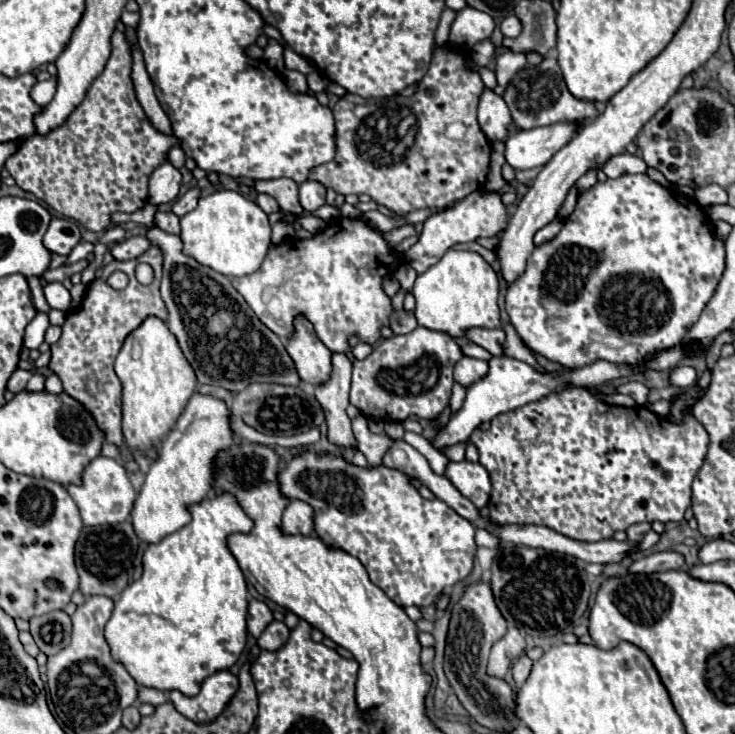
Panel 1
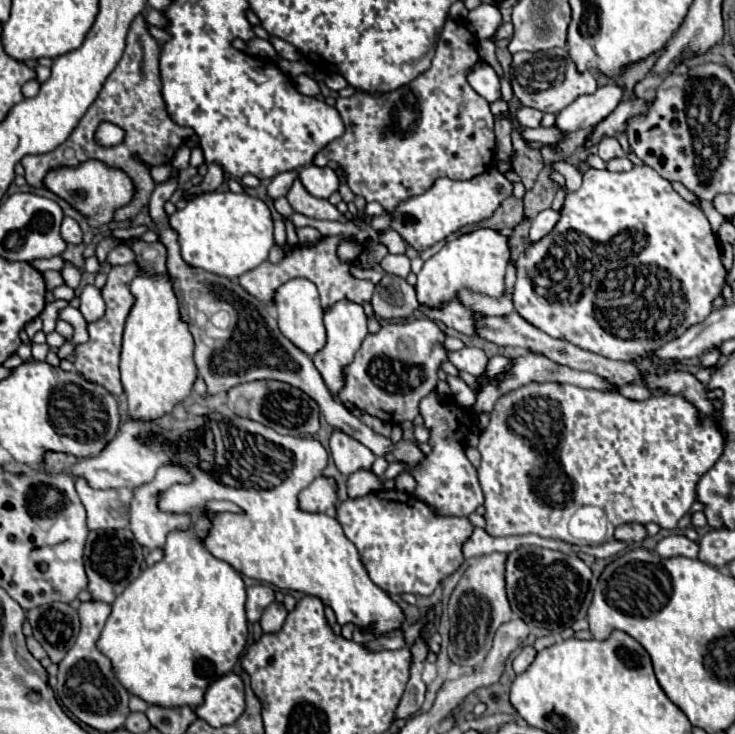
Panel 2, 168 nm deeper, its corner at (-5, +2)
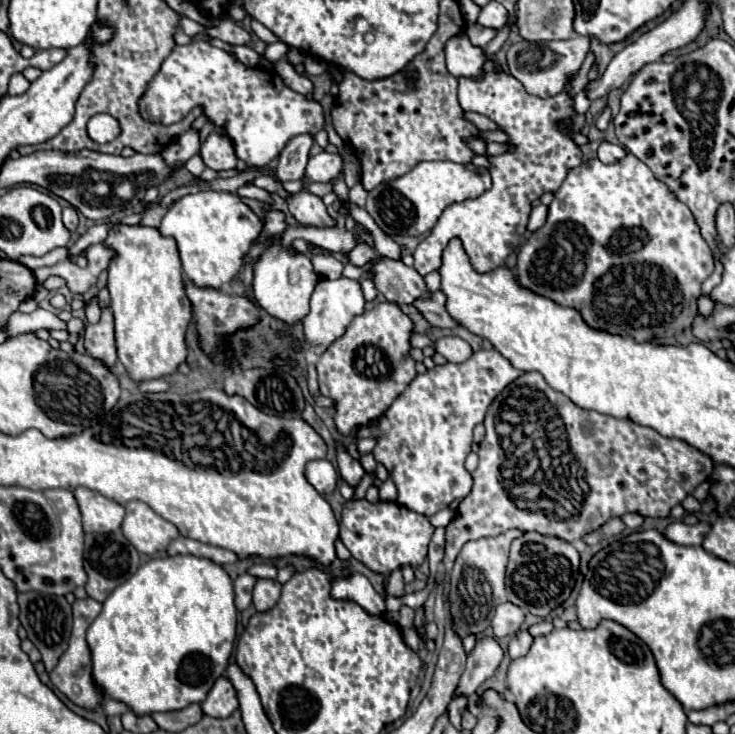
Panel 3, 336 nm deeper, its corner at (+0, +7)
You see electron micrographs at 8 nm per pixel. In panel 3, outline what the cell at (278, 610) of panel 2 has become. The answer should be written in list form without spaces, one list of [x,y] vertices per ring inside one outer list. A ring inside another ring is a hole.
[[[257,579],[253,589],[253,605],[257,611],[271,609],[281,595],[281,583],[275,579]]]

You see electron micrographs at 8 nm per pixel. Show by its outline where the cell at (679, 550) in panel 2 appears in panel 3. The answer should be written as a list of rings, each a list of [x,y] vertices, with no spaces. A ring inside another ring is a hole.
[[[675,521],[667,527],[665,537],[677,545],[701,545],[705,535],[711,531],[711,525],[699,521],[695,525],[685,525],[683,521]]]

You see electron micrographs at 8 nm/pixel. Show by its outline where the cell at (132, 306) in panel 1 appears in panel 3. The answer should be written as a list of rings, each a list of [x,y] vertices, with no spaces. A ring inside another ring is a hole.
[[[103,309],[101,321],[97,325],[85,327],[85,347],[89,355],[101,359],[107,367],[115,365],[115,331],[113,331],[113,315],[109,309]]]

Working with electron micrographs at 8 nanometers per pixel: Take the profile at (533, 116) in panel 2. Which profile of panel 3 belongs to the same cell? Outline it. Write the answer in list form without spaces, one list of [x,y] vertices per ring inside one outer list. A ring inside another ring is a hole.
[[[487,57],[481,79],[459,79],[459,103],[465,111],[477,111],[489,117],[497,129],[509,135],[509,145],[513,151],[501,153],[489,159],[489,173],[493,185],[489,191],[479,195],[477,199],[465,199],[461,203],[451,203],[437,219],[431,233],[417,245],[415,269],[419,275],[429,271],[437,271],[441,265],[441,253],[449,239],[459,237],[463,247],[473,263],[473,267],[481,273],[487,273],[503,263],[507,255],[513,251],[513,245],[519,245],[519,231],[527,229],[527,219],[531,213],[531,201],[541,197],[543,193],[557,193],[569,169],[581,165],[581,149],[573,141],[573,133],[579,133],[585,127],[585,115],[575,113],[573,97],[569,95],[571,79],[565,85],[561,95],[553,95],[549,99],[529,95],[523,85],[513,79],[513,75],[499,71],[499,63]],[[561,121],[571,121],[569,131],[559,127]]]

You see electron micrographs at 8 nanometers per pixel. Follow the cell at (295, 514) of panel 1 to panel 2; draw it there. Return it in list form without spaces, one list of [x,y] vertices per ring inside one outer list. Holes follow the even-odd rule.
[[[324,476],[316,478],[310,486],[306,486],[300,496],[300,508],[304,512],[330,512],[336,506],[336,484],[334,480],[328,480]]]

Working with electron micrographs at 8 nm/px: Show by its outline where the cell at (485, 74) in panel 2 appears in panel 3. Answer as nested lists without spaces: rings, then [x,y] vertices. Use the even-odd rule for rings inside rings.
[[[465,31],[461,35],[451,37],[445,43],[445,61],[447,61],[447,71],[455,77],[481,77],[485,55],[479,47],[473,47],[469,43],[469,37]]]

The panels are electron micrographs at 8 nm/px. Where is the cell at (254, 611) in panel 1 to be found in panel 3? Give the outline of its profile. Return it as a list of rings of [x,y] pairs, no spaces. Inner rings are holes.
[[[243,573],[239,575],[235,581],[233,581],[233,591],[235,591],[235,607],[239,611],[247,609],[251,605],[251,593],[253,593],[253,585],[255,585],[257,577],[251,577],[249,573]]]

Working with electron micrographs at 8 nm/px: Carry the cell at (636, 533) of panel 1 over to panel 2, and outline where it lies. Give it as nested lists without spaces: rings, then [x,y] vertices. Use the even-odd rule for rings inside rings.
[[[622,524],[616,528],[614,532],[614,538],[616,540],[622,540],[622,542],[636,542],[640,544],[644,538],[648,536],[646,528],[642,524]]]

